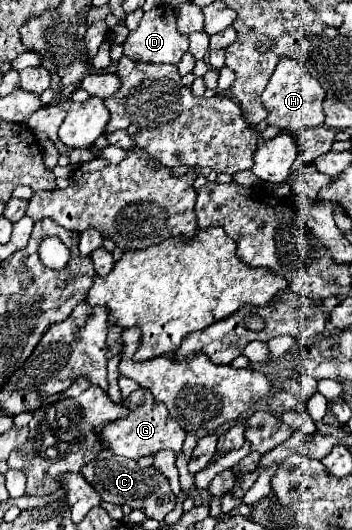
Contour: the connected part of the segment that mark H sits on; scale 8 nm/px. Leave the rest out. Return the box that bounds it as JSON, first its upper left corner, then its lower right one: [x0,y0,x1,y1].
[261,59,325,133]

